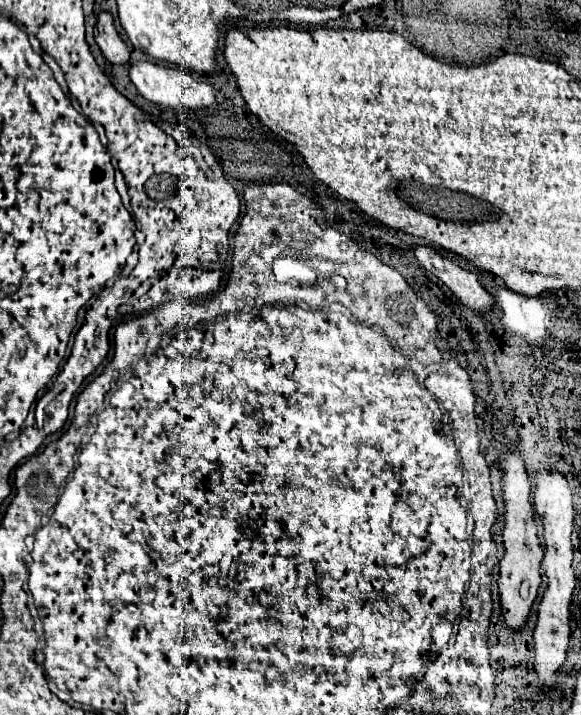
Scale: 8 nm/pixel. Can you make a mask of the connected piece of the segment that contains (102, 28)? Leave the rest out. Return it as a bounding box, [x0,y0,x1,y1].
[95,12,129,64]

